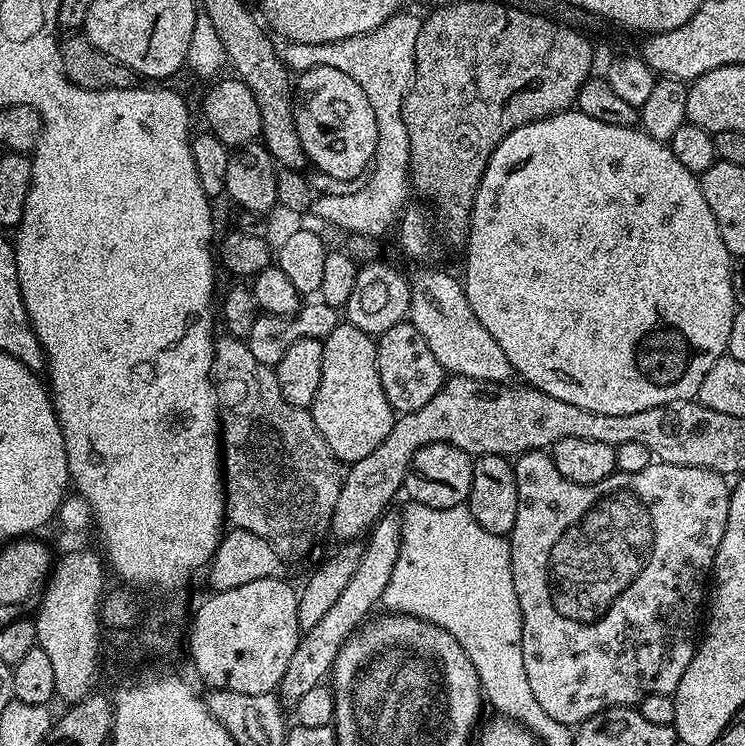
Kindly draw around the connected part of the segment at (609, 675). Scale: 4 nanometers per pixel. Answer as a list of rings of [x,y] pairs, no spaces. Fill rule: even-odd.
[[[544,450],[519,453],[514,467],[518,482],[518,518],[514,518],[510,533],[512,577],[514,590],[518,594],[518,606],[522,610],[522,666],[526,666],[526,678],[530,681],[530,690],[538,706],[542,706],[542,710],[546,710],[546,714],[557,722],[579,726],[583,720],[604,708],[636,706],[650,694],[675,693],[678,682],[682,682],[682,674],[686,674],[686,666],[690,666],[690,658],[694,658],[696,653],[698,625],[706,604],[714,554],[718,554],[718,542],[722,542],[722,534],[726,530],[729,481],[724,481],[727,479],[721,473],[710,468],[653,462],[646,466],[646,470],[617,470],[602,478],[602,482],[579,484],[558,474],[558,466],[554,466],[551,455]]]

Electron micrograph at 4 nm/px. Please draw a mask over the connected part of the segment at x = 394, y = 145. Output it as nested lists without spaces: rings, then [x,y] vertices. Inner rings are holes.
[[[405,10],[397,16],[391,16],[382,26],[376,30],[370,30],[361,36],[343,39],[342,42],[326,42],[325,44],[293,44],[283,49],[282,59],[288,66],[289,73],[299,74],[316,69],[318,66],[331,66],[334,70],[342,70],[342,74],[350,74],[358,86],[362,86],[362,94],[370,98],[370,110],[374,110],[374,122],[378,122],[378,146],[376,147],[376,159],[370,168],[367,177],[368,185],[357,192],[344,192],[341,196],[320,196],[313,199],[310,209],[311,215],[316,215],[320,220],[329,220],[336,228],[342,228],[348,232],[358,232],[366,236],[380,236],[388,227],[395,225],[401,214],[405,211],[404,199],[410,193],[410,134],[406,134],[406,122],[402,118],[402,106],[404,96],[412,84],[413,74],[416,70],[414,50],[418,42],[418,34],[421,33],[423,19],[411,11]]]

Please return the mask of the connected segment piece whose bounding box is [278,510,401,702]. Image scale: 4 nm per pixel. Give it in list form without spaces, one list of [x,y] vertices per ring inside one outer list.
[[[392,510],[385,512],[372,525],[366,536],[364,553],[358,562],[358,570],[354,570],[354,578],[346,582],[346,590],[342,590],[338,602],[330,606],[330,611],[319,620],[318,626],[307,629],[301,635],[298,646],[290,657],[290,663],[286,665],[286,674],[282,674],[282,682],[278,689],[281,701],[298,701],[308,690],[323,685],[326,677],[331,673],[332,663],[341,645],[369,617],[373,611],[371,608],[383,601],[386,582],[390,582],[394,562],[398,562],[401,517],[394,512]]]

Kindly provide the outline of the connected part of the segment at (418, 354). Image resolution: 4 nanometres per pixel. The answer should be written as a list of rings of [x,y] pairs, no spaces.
[[[410,322],[390,326],[390,330],[379,336],[376,340],[376,361],[382,390],[396,414],[422,410],[422,406],[426,406],[426,402],[438,394],[446,379],[444,367],[438,358],[434,358],[426,338],[422,338],[422,334]]]

